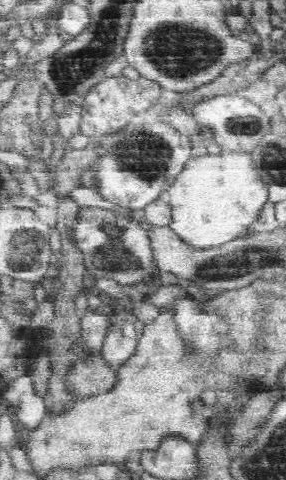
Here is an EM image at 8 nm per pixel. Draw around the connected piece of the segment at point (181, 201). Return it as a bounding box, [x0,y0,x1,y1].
[165,149,270,246]

